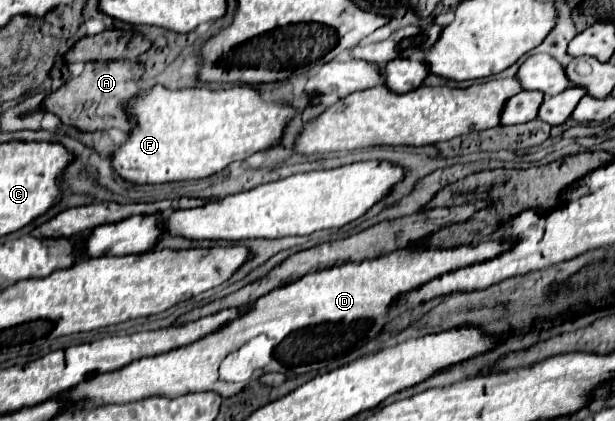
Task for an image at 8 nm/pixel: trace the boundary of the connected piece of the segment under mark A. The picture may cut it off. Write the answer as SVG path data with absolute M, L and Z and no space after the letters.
M88 62L80 76L68 78L58 90L52 90L40 104L42 110L56 114L62 124L74 126L82 132L118 128L130 132L132 124L124 112L124 102L128 102L136 92L136 82L140 80L144 68L138 62Z

